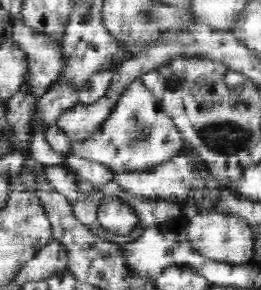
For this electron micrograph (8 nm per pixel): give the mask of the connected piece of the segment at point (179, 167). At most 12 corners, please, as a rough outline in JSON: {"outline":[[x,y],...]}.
{"outline":[[179,151],[151,169],[115,173],[123,191],[179,205],[225,190],[202,158]]}

